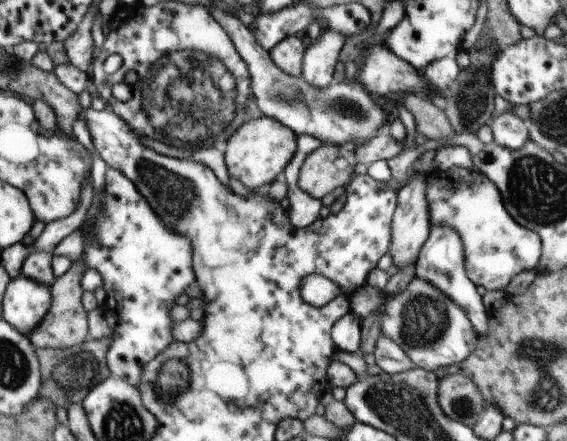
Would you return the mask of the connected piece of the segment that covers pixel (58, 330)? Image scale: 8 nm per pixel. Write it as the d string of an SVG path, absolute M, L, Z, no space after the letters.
M83 261L75 262L71 264L71 267L62 274L62 276L54 279L51 286L53 291L53 303L49 314L45 316L45 319L41 324L28 335L36 347L39 348L53 348L53 349L65 349L68 347L74 347L80 345L80 342L84 342L84 336L86 336L86 312L81 303L81 276L82 271L86 268Z

